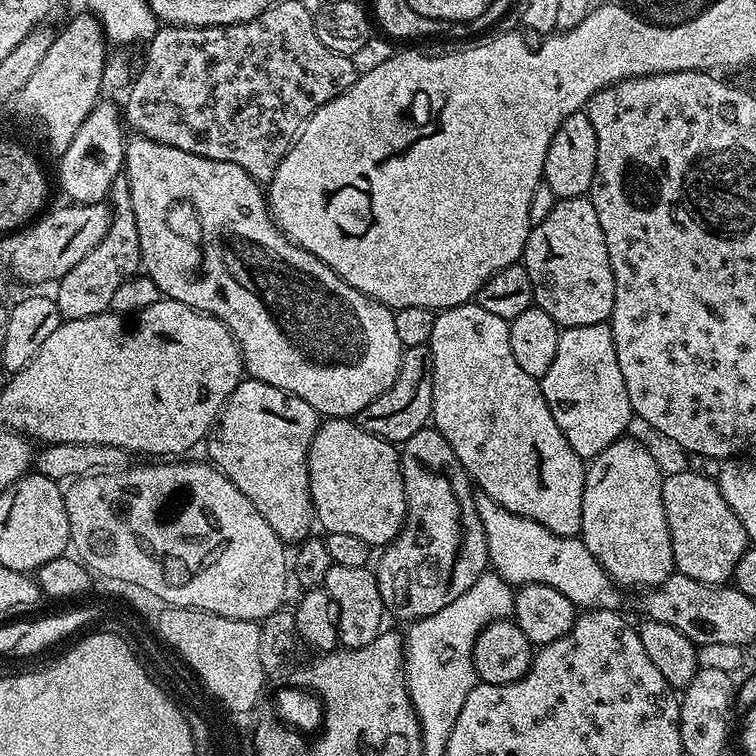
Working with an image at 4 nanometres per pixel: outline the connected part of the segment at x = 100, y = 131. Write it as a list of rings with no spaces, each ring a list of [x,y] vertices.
[[[107,98],[101,99],[92,113],[78,126],[78,134],[66,146],[66,150],[59,153],[60,169],[56,176],[60,179],[60,188],[74,204],[99,204],[107,197],[108,191],[121,175],[124,166],[124,146],[126,143],[125,125],[122,123],[122,112]]]

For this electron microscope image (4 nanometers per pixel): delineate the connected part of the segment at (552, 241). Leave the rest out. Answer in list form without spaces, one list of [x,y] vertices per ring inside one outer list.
[[[575,196],[569,200],[557,199],[554,210],[550,210],[550,214],[546,214],[546,218],[542,218],[542,222],[535,225],[532,233],[528,236],[528,241],[524,247],[524,255],[522,257],[524,269],[530,274],[530,282],[532,283],[532,299],[535,307],[546,310],[546,314],[550,314],[550,318],[554,318],[554,322],[560,325],[561,329],[573,328],[574,326],[594,326],[595,324],[605,323],[611,317],[614,310],[614,270],[610,266],[610,254],[606,250],[606,238],[602,234],[602,222],[598,222],[598,210],[594,210],[591,199],[588,196]]]

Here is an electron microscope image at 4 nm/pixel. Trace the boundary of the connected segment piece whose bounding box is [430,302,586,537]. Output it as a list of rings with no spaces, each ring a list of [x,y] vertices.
[[[475,302],[459,304],[453,308],[436,312],[436,321],[430,341],[432,365],[434,366],[434,398],[432,399],[431,423],[444,435],[446,442],[450,442],[454,454],[458,454],[458,462],[462,462],[462,466],[467,470],[469,480],[483,495],[494,498],[494,502],[498,502],[503,508],[514,514],[525,516],[542,526],[546,526],[546,530],[550,530],[554,534],[579,537],[580,527],[582,526],[585,461],[581,460],[578,454],[574,454],[570,442],[566,442],[566,434],[562,434],[558,422],[554,422],[554,414],[550,414],[550,406],[546,406],[546,398],[540,389],[539,379],[526,374],[526,370],[522,370],[522,366],[518,366],[514,353],[510,351],[510,330],[508,326],[509,321],[498,318],[498,314],[490,314],[490,310],[482,310],[482,306]]]

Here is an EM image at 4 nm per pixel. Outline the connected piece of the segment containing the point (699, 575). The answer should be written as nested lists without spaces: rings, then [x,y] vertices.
[[[676,472],[673,476],[670,476],[670,474],[665,475],[664,485],[662,486],[662,506],[666,510],[666,522],[668,523],[668,529],[670,530],[670,542],[672,543],[672,549],[674,550],[674,562],[676,563],[675,571],[679,573],[679,575],[689,576],[703,584],[727,585],[729,581],[735,577],[738,560],[742,558],[744,551],[749,548],[750,541],[746,534],[746,530],[742,526],[742,522],[738,518],[738,514],[734,514],[734,510],[730,510],[730,506],[726,502],[726,498],[722,498],[722,490],[720,489],[719,483],[717,483],[713,477],[711,480],[710,477],[703,476],[700,472]]]

